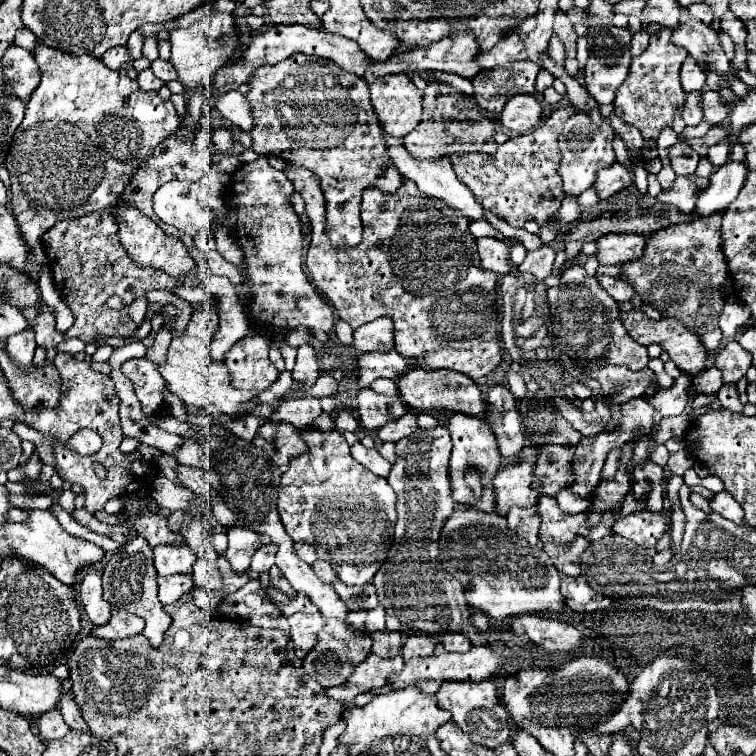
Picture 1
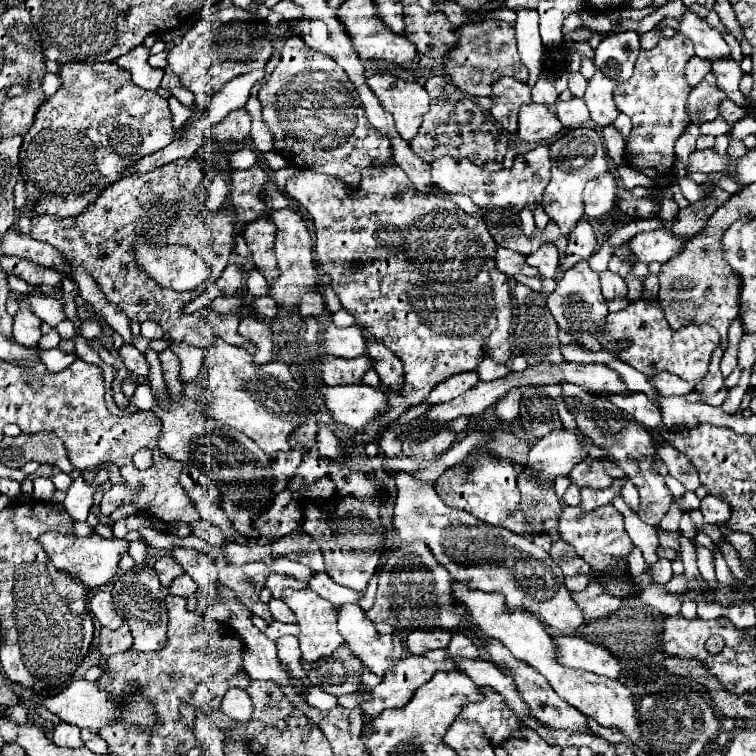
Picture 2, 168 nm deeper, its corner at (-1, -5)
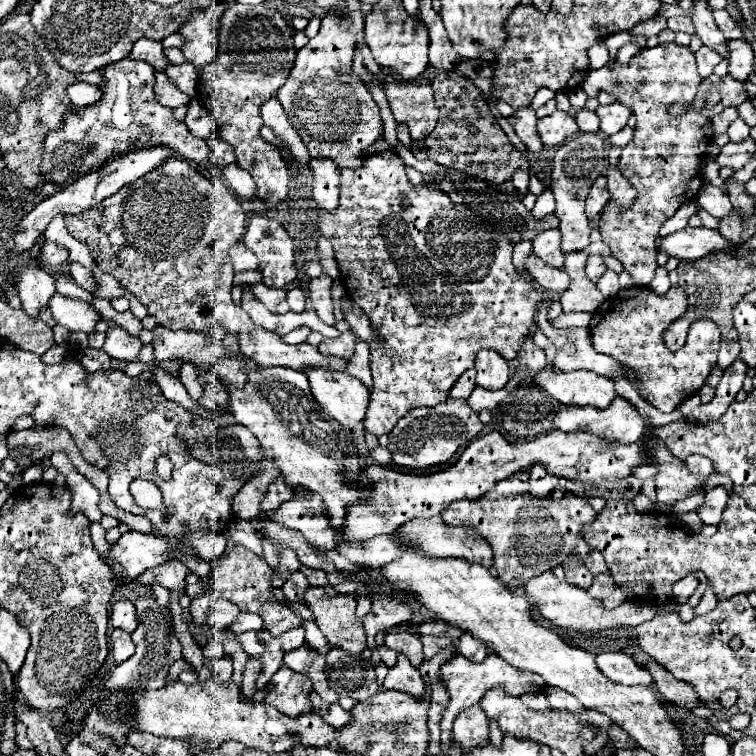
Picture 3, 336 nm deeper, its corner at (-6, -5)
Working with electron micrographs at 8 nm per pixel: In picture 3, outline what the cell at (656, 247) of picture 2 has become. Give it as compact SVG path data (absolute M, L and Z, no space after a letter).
M686 227L682 231L676 231L660 241L660 251L668 253L670 257L680 257L686 261L696 261L700 257L706 257L714 251L724 253L736 253L736 245L728 239L720 237L718 231L706 229L706 227Z

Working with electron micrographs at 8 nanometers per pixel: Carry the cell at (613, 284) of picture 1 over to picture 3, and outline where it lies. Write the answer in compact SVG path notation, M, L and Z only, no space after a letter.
M606 271L604 277L596 283L596 287L602 291L604 297L612 297L620 291L620 285L618 285L618 275L614 271Z

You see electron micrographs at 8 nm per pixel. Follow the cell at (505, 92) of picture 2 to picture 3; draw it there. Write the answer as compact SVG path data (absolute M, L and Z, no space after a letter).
M522 107L522 109L516 109L516 115L508 119L510 125L516 129L518 137L526 143L526 147L530 151L542 151L542 141L540 141L540 135L538 135L538 129L536 129L536 121L538 117L534 115L534 109L532 107Z

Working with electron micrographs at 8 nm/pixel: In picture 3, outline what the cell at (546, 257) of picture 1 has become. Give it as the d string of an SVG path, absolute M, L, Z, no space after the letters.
M548 229L536 235L534 243L534 255L544 259L552 267L562 267L564 265L564 255L560 251L560 231L558 229Z

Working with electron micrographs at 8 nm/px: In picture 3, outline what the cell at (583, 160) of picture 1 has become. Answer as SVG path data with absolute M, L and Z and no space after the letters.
M580 133L572 137L568 143L564 143L554 157L554 171L552 171L552 193L556 199L556 217L560 219L560 231L562 231L562 253L582 251L590 245L590 223L584 213L584 201L588 197L590 185L600 177L606 167L608 159L604 157L606 143L598 133Z

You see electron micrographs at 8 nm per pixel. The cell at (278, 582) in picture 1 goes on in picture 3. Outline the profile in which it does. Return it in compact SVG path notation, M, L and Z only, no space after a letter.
M296 573L296 577L290 577L290 579L284 583L284 587L282 587L284 597L286 597L288 601L292 601L292 603L300 601L300 599L302 599L302 595L298 595L298 587L300 587L300 585L304 585L304 587L306 587L306 583L308 583L306 575Z

